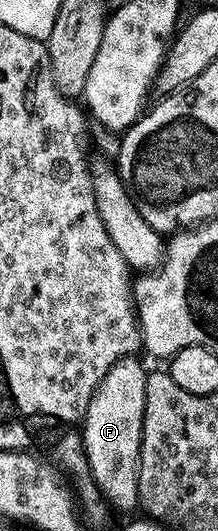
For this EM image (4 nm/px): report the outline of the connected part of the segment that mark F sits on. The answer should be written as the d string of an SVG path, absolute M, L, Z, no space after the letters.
M126 357L111 365L87 405L87 413L79 431L81 442L85 444L89 474L101 490L101 498L114 512L129 511L138 506L137 466L147 374L147 367L139 360L137 357Z

